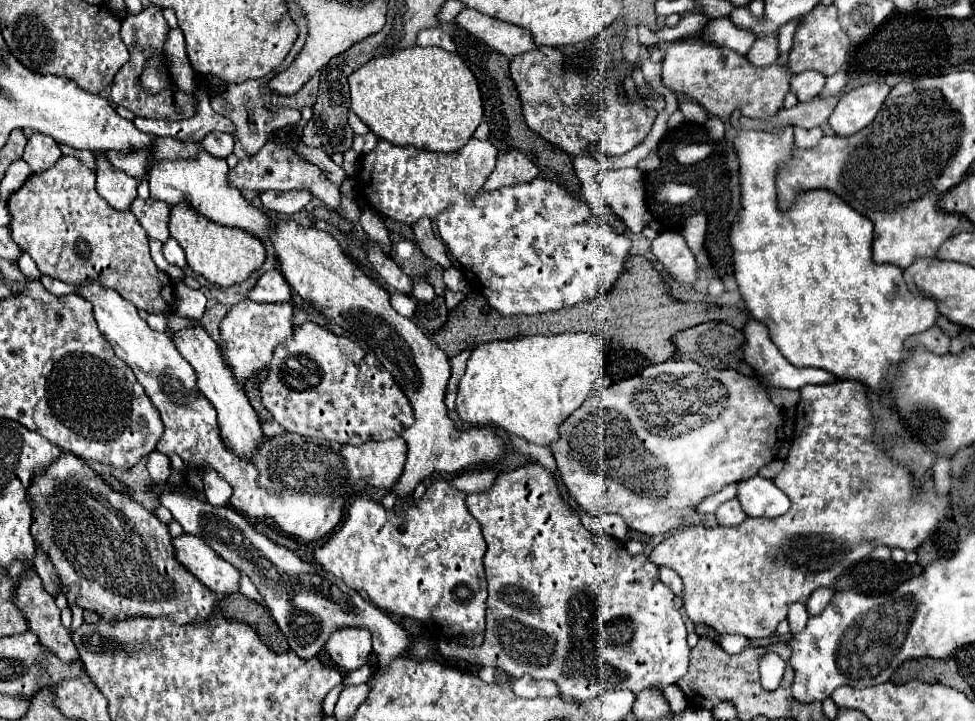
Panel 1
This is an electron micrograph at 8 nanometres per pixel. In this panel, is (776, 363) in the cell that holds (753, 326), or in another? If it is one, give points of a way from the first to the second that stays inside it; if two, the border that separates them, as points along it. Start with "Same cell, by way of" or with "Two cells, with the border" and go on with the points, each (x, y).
Same cell, by way of (766, 344)

